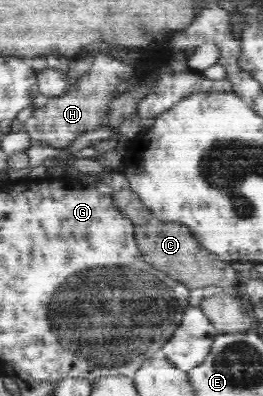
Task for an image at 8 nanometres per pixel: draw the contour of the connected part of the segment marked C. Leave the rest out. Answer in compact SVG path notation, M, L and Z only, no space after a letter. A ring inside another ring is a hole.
M131 188L114 189L111 197L113 197L117 209L125 217L131 219L135 243L139 245L139 251L145 257L145 261L151 263L154 268L161 270L162 273L169 274L170 278L173 276L179 282L185 282L189 290L213 284L221 290L227 290L229 286L237 282L235 280L237 272L232 266L229 266L230 263L218 260L216 255L201 246L201 243L193 237L191 229L187 225L179 222L161 222L161 220L157 220L153 217L151 210L143 205L143 201Z

